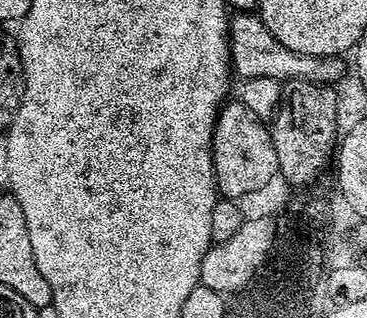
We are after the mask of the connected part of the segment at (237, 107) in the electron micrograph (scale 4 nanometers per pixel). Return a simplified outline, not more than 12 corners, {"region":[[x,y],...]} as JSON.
{"region":[[239,98],[212,127],[216,191],[243,201],[274,181],[269,125]]}

